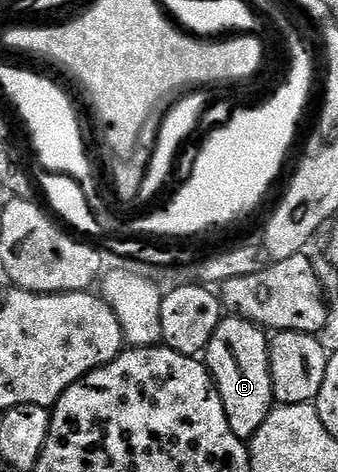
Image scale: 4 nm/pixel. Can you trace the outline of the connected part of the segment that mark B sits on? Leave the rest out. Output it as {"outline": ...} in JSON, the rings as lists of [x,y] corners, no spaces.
{"outline":[[[229,314],[221,319],[218,329],[214,329],[206,352],[206,366],[222,397],[226,421],[230,421],[230,429],[234,429],[237,437],[245,441],[262,429],[262,421],[266,421],[274,406],[269,342],[265,328],[241,319],[239,315]]]}

